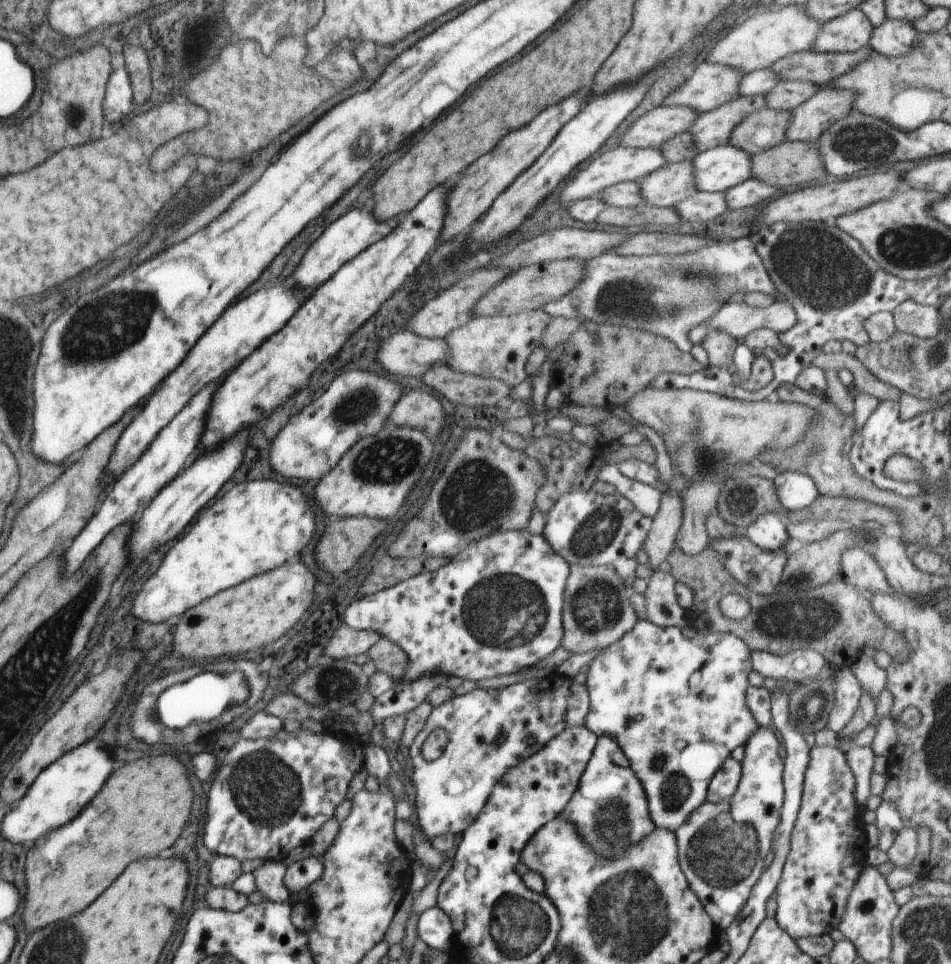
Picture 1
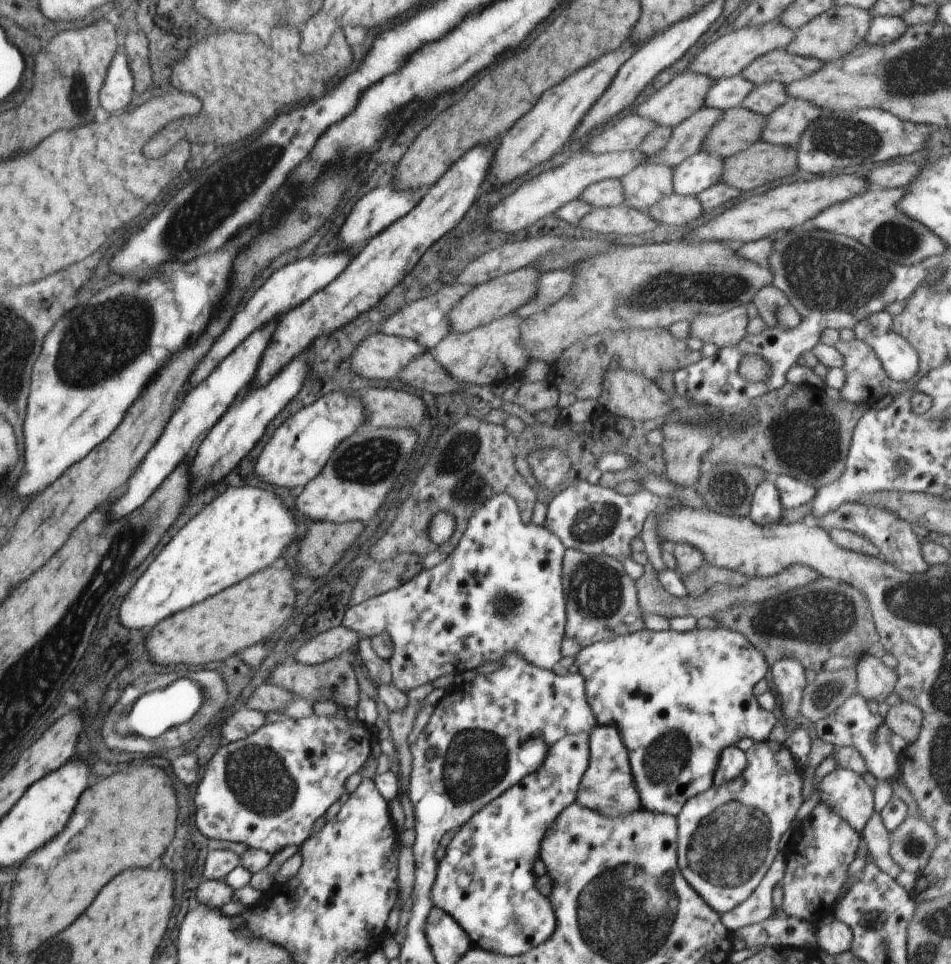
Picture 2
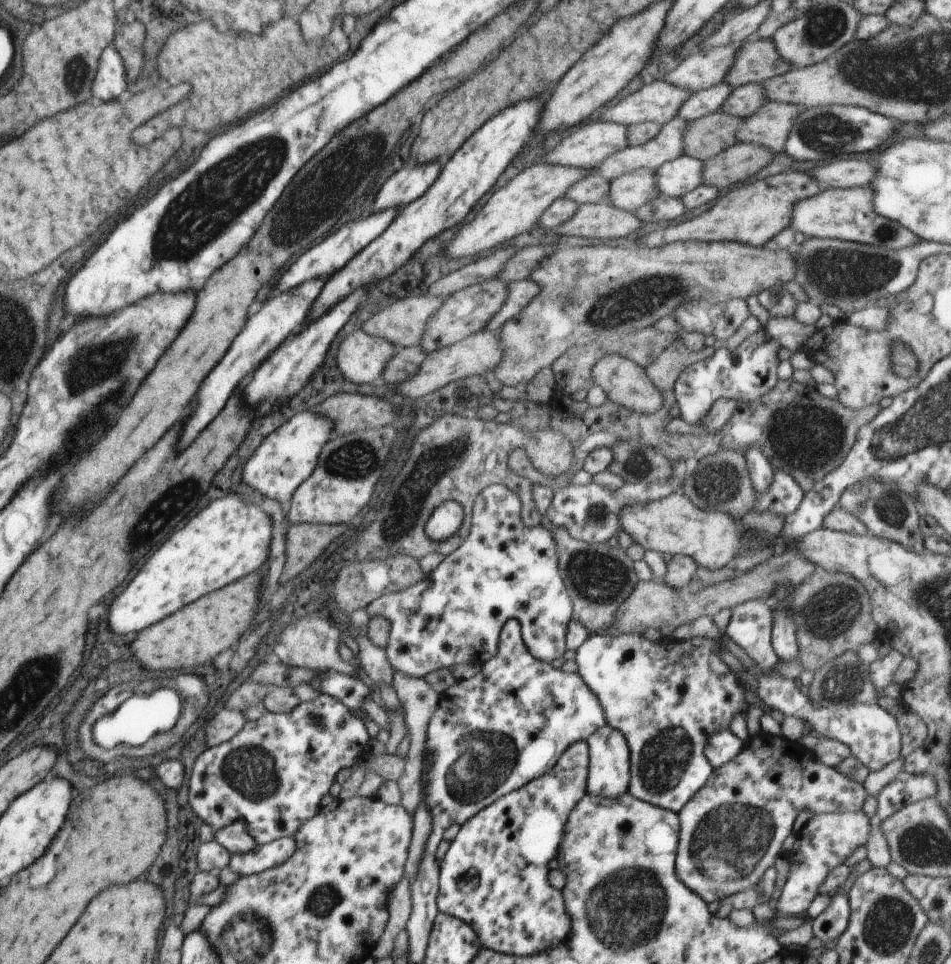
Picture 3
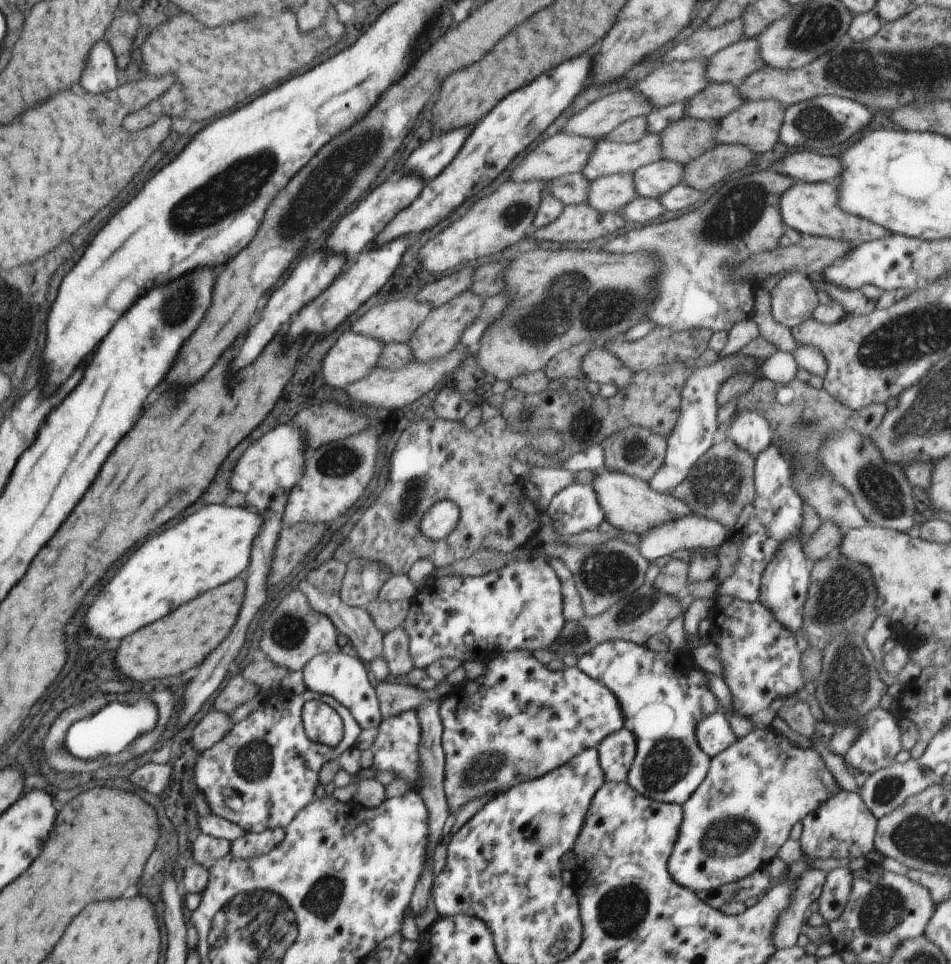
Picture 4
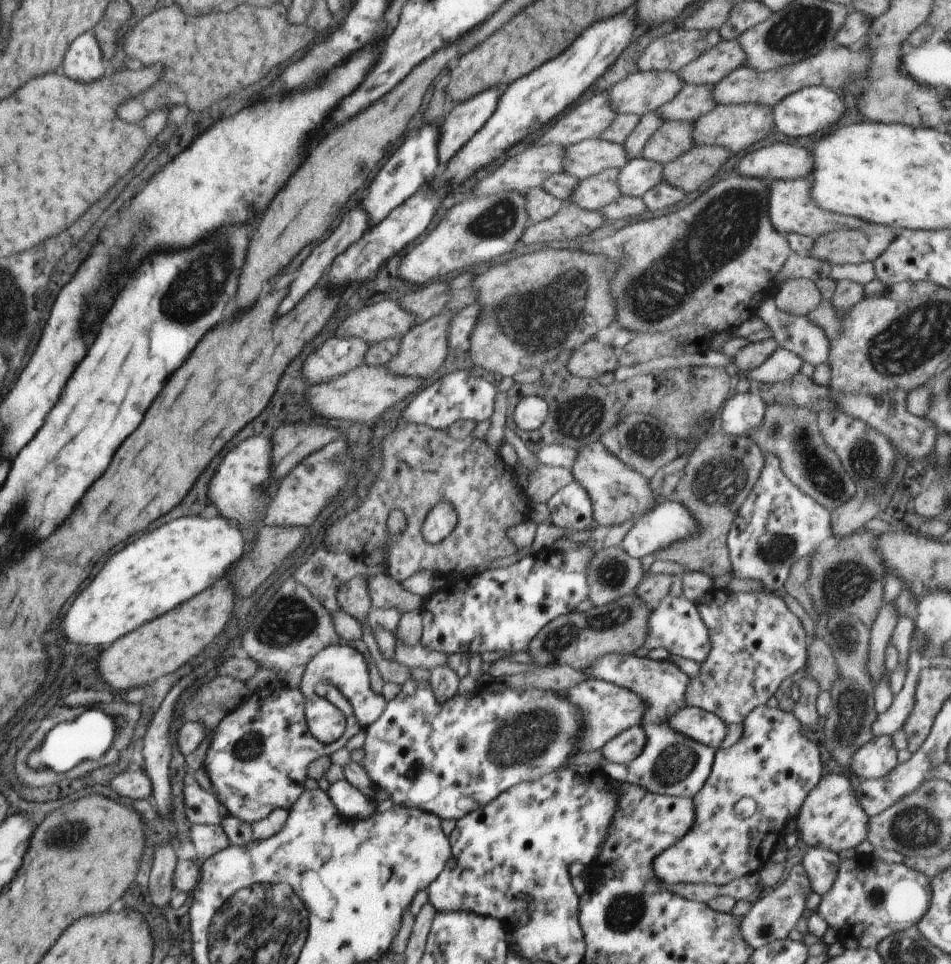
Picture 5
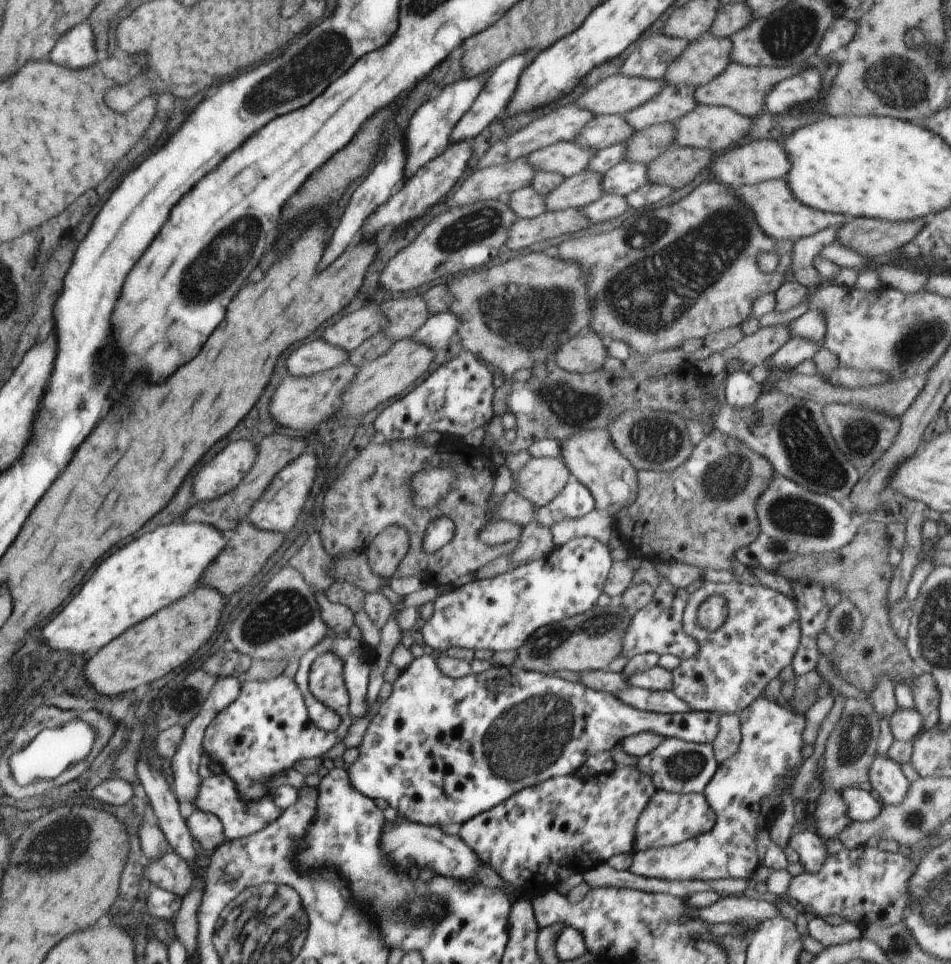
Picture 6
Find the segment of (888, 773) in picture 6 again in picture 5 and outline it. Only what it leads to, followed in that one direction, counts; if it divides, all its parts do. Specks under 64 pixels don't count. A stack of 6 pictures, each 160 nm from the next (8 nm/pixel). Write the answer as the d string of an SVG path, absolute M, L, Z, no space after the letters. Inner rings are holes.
M876 736L856 750L850 760L850 768L858 777L872 780L888 776L897 765L897 751L891 736Z

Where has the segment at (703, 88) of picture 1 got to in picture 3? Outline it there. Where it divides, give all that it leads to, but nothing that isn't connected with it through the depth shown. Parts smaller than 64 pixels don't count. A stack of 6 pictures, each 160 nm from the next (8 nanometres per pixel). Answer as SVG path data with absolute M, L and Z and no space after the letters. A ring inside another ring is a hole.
M656 80L606 110L599 121L625 125L643 122L663 125L679 114L680 107L691 96L690 89Z

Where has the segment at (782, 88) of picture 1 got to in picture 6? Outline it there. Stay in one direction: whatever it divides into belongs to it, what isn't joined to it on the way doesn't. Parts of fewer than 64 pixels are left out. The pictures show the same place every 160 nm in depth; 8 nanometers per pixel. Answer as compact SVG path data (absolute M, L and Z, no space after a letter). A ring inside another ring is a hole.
M666 85L651 101L624 114L625 119L634 131L664 122L677 122L698 105L695 99L696 89L697 87L686 85Z

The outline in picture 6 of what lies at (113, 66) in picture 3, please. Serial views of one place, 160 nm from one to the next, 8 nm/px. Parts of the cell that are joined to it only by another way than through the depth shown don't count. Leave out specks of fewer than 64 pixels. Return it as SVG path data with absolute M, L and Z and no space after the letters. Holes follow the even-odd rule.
M86 20L71 28L51 50L50 60L60 62L60 66L91 68L96 62L95 34L92 34L92 29L86 24Z

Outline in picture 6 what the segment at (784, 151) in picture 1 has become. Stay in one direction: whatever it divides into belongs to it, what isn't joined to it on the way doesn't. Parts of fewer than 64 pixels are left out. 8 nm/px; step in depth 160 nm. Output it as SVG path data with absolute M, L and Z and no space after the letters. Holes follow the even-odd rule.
M674 146L646 165L649 182L669 186L674 191L684 188L684 186L694 181L700 170L706 164L708 165L715 156L716 154L712 149Z

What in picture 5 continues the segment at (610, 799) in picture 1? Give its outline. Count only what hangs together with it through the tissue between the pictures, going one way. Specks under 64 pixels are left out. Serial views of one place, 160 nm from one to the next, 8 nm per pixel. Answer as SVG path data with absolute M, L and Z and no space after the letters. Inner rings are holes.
M635 725L615 735L601 750L605 761L626 765L642 754L644 746L646 734L640 725Z

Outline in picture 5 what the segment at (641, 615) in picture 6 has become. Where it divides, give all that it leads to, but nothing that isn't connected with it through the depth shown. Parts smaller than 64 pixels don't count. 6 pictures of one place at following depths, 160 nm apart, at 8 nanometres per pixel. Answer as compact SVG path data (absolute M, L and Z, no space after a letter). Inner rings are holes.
M681 596L662 598L654 608L650 610L648 618L648 632L644 640L644 648L653 650L664 648L670 655L678 655L688 660L694 660L698 664L706 661L711 650L708 630L701 620L697 606Z

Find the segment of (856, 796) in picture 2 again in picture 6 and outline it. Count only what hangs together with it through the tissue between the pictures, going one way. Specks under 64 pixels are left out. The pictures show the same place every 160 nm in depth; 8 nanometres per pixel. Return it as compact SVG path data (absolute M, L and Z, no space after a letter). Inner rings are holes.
M765 695L758 697L755 701L752 701L752 704L748 705L738 715L741 722L741 743L739 749L736 751L736 754L733 754L730 756L730 758L724 760L722 765L717 765L718 770L716 770L714 776L710 779L710 782L708 782L703 792L708 806L710 806L710 809L715 812L714 826L709 831L705 831L702 834L696 835L694 838L686 839L684 842L667 847L654 847L653 849L646 849L640 851L638 854L634 854L632 864L629 867L630 872L643 877L659 878L669 881L715 881L727 878L747 879L751 878L751 876L755 873L755 870L760 865L759 856L757 855L757 839L759 838L759 828L770 828L771 823L774 821L780 809L781 796L784 794L784 791L788 790L791 786L791 773L797 771L797 774L798 769L805 761L804 756L802 756L802 747L804 746L804 742L802 741L802 732L804 732L805 716L797 713L796 711L792 711L789 706L786 703L783 703L781 700L768 700Z

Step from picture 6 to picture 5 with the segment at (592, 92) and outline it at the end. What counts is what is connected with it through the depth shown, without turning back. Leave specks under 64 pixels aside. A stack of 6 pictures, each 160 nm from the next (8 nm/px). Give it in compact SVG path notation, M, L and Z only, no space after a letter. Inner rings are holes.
M639 71L608 88L608 102L616 114L642 118L670 102L684 86L677 72Z

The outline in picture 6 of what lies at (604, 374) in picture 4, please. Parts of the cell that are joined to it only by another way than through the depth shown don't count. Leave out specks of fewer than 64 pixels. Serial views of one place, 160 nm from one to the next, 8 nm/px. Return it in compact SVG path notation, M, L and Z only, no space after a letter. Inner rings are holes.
M590 330L586 336L576 335L561 346L553 359L564 371L584 375L602 368L607 356L609 354L601 337L596 335L594 330Z

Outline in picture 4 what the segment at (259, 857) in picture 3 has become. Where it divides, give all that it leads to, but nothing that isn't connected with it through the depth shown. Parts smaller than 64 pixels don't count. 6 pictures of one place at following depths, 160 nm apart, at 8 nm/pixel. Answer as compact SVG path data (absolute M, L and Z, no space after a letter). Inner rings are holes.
M270 828L260 834L245 831L244 836L231 843L229 854L235 855L236 858L256 858L257 855L268 854L284 840L284 836L284 828Z

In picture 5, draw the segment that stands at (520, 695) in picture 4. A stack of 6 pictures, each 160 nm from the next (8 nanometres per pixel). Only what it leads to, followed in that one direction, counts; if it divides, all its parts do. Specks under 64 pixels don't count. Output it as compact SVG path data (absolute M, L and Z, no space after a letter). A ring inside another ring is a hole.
M588 678L588 680L580 682L578 686L570 688L568 692L560 692L560 696L566 698L568 702L572 702L574 706L580 706L580 710L584 710L584 718L586 718L584 722L588 726L580 734L580 752L582 753L601 750L604 744L615 735L630 729L632 726L640 725L642 716L646 712L646 704L636 692L602 679Z

